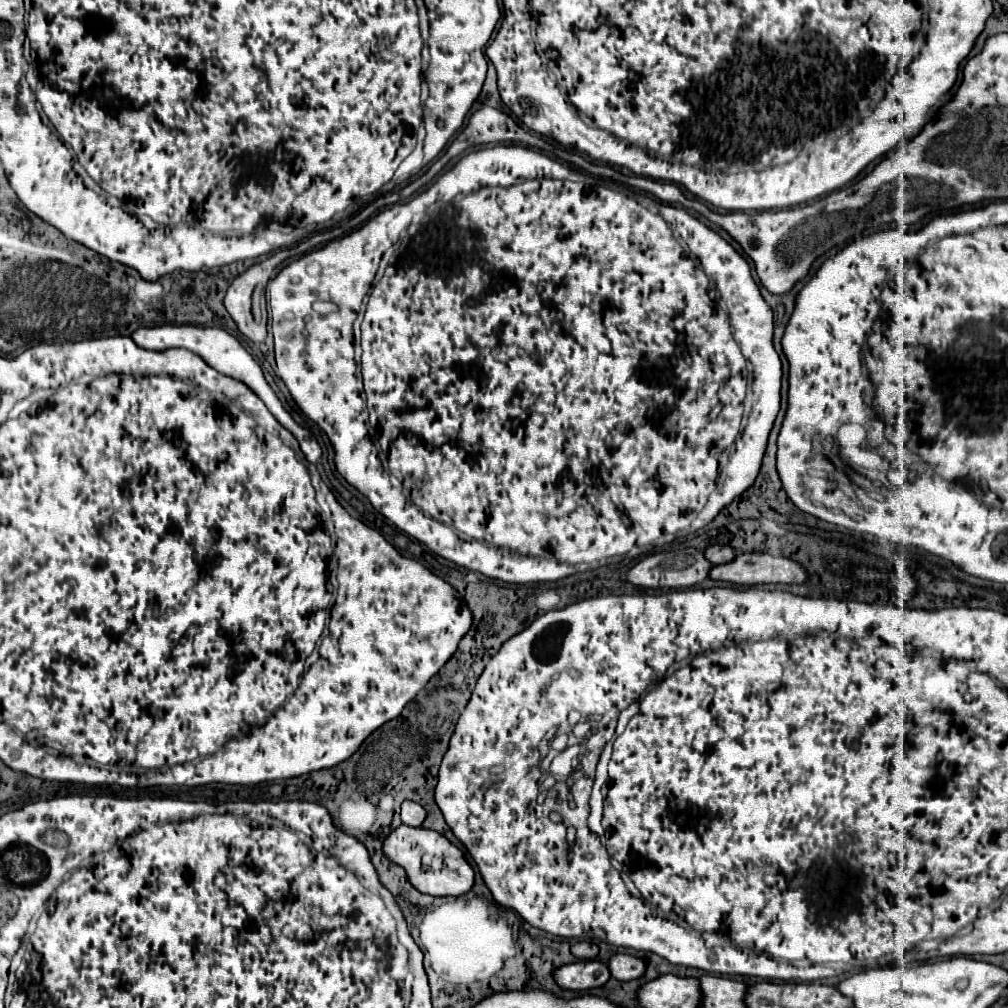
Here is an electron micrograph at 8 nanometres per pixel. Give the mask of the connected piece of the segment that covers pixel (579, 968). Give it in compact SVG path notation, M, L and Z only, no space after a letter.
M575 961L569 965L561 965L553 971L553 981L567 991L585 991L593 987L601 987L609 979L607 965L599 961Z

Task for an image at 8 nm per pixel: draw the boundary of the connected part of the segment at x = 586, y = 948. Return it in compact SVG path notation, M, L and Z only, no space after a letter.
M577 941L571 945L571 953L577 957L577 959L595 959L597 957L597 945L591 943L591 941Z

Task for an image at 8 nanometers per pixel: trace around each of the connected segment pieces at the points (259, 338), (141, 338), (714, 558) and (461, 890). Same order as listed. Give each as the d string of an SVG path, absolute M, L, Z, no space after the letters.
M283 249L283 251L277 251L275 255L271 255L269 259L261 261L261 263L255 263L253 267L249 267L243 275L239 275L239 277L231 283L231 287L229 287L227 295L225 295L225 307L227 307L229 315L233 317L233 321L237 323L239 331L241 331L245 337L249 337L251 341L255 341L255 343L263 343L265 337L267 337L267 329L265 329L265 327L267 327L265 285L267 285L267 281L275 275L275 267L281 265L281 263L283 263L285 259L289 259L289 257L291 257L291 251Z
M167 323L167 325L161 325L161 327L139 327L131 333L131 339L143 347L143 349L151 349L151 351L163 351L163 349L171 349L171 347L183 347L187 351L193 351L197 353L203 361L207 361L215 371L227 375L227 377L235 377L239 381L243 381L249 389L253 389L259 399L267 405L267 409L273 413L273 417L285 427L289 429L295 439L299 441L301 445L301 451L305 455L305 459L309 463L317 463L321 459L321 445L317 443L317 439L313 437L313 433L301 425L297 425L293 421L293 417L283 409L281 401L277 399L277 395L273 393L273 389L269 387L269 383L265 381L263 377L263 371L261 367L253 361L253 357L245 351L245 347L233 337L229 335L225 329L219 329L219 327L197 327L197 325L173 325L173 323Z
M709 545L703 555L713 563L713 565L719 565L719 563L725 563L725 561L731 561L735 557L733 549L731 547L725 547L725 545Z
M399 825L395 831L391 831L383 839L383 855L391 863L401 865L411 885L419 893L425 893L425 895L433 895L433 897L465 895L473 887L473 881L475 881L475 873L471 865L465 861L463 853L437 831Z

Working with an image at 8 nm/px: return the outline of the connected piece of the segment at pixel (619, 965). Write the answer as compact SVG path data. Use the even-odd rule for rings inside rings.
M611 955L609 971L619 981L631 981L631 979L637 979L643 975L645 963L633 955Z

